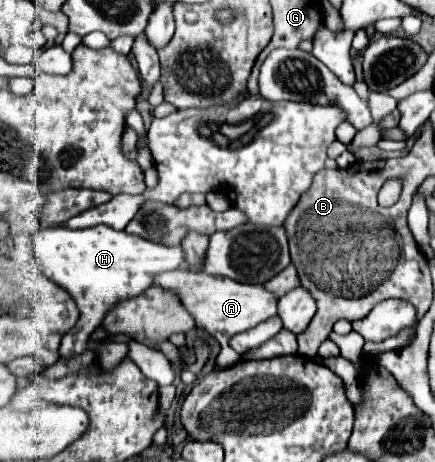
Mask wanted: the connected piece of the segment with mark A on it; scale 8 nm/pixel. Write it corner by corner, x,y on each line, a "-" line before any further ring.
179,268
173,272
159,274
155,278
155,286
161,286
165,290
173,290
175,294
179,294
181,302
195,318
197,328
207,330
207,334
219,342
221,350
215,364
221,367
232,366
241,358
237,352
229,347
228,342
231,336
235,336
243,330
251,330
259,322
265,322
269,318
279,316
279,310
277,310
279,296
265,290
265,286
261,286
261,284
241,284
241,282
235,282
231,278
225,278
225,276
209,276
203,272
193,274
187,268

